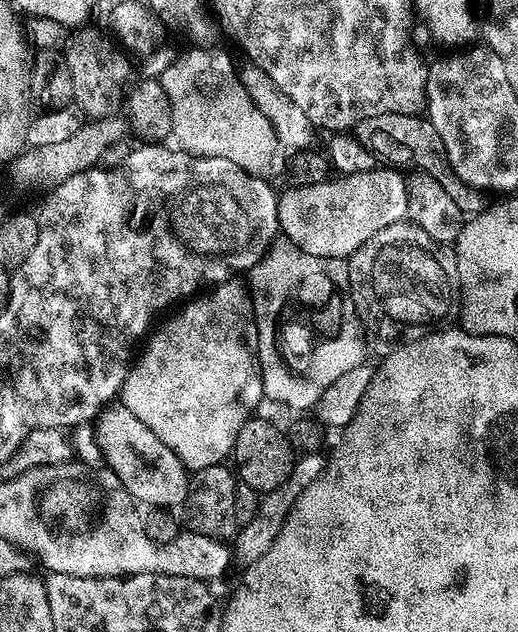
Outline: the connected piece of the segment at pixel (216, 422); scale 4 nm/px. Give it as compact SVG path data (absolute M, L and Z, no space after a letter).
M228 280L218 283L218 285L214 287L214 290L215 294L205 295L206 293L204 293L202 296L192 297L190 301L182 307L184 310L181 311L180 314L172 313L170 315L172 318L169 319L159 331L156 329L154 333L146 339L146 342L148 341L147 347L145 347L145 342L145 345L142 347L142 350L144 349L143 355L141 355L141 350L138 357L134 359L131 369L127 371L127 379L121 391L121 404L125 408L129 408L129 412L133 412L133 416L137 416L137 420L141 420L141 424L145 424L145 428L149 428L153 432L153 436L157 436L157 440L161 440L161 444L165 444L170 448L170 450L181 459L188 471L191 472L226 463L228 459L232 457L235 449L237 432L241 432L241 428L252 418L256 411L258 411L255 409L258 408L259 401L262 403L265 398L263 393L263 374L259 370L259 356L257 353L257 343L255 341L255 312L253 309L253 299L249 293L248 287L244 285L244 283L242 286L239 280Z

